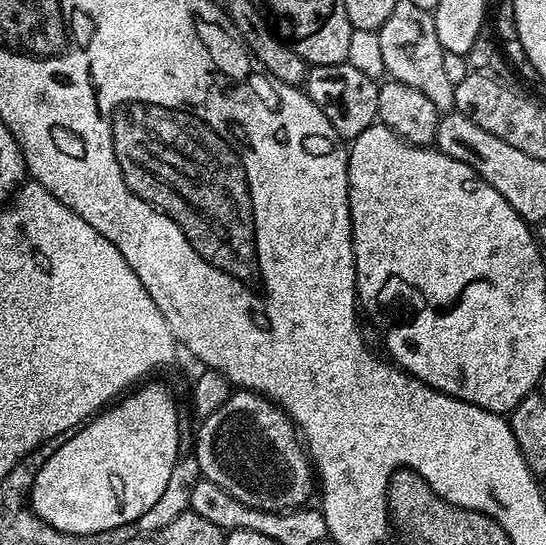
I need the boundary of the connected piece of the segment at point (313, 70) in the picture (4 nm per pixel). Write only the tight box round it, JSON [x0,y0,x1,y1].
[303,61,378,141]

